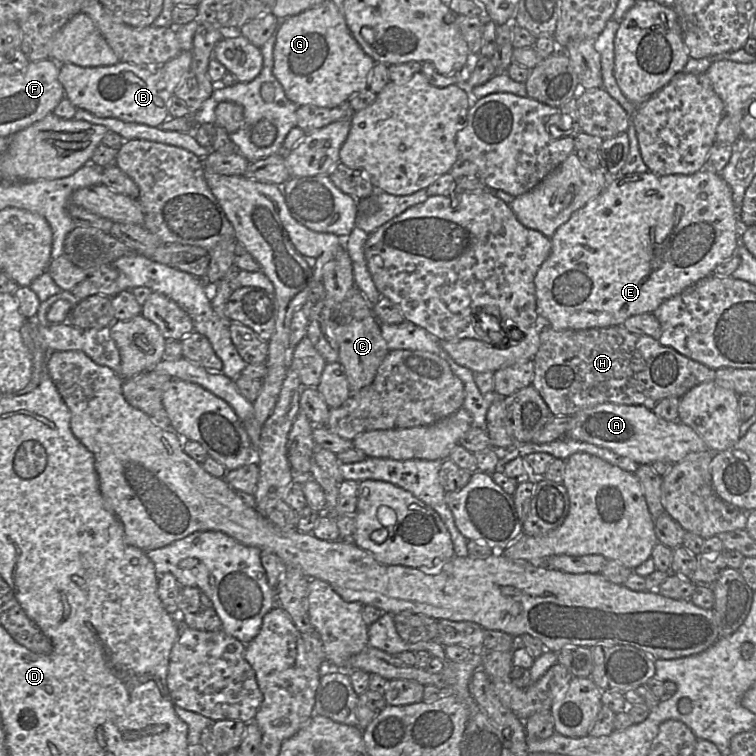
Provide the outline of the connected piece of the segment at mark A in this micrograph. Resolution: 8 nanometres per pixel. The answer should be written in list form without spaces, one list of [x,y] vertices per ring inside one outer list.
[[[603,403],[584,409],[571,418],[570,429],[564,437],[607,448],[639,465],[651,465],[656,461],[676,463],[689,453],[708,450],[691,427],[678,420],[666,421],[643,405]]]

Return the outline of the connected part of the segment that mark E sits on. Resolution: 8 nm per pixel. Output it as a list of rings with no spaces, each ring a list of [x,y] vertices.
[[[703,168],[691,175],[670,174],[660,176],[647,171],[645,173],[615,176],[610,178],[600,194],[573,212],[569,220],[558,227],[550,238],[552,243],[551,253],[542,263],[534,278],[537,312],[547,319],[549,326],[555,330],[620,326],[631,316],[653,313],[665,300],[681,293],[700,279],[711,275],[718,264],[736,253],[738,237],[741,242],[741,220],[733,202],[731,188],[719,173]]]

